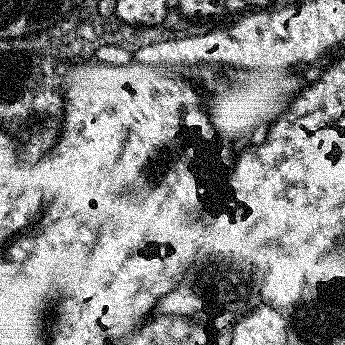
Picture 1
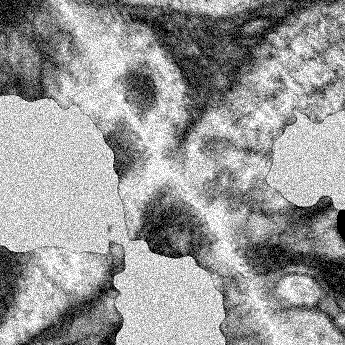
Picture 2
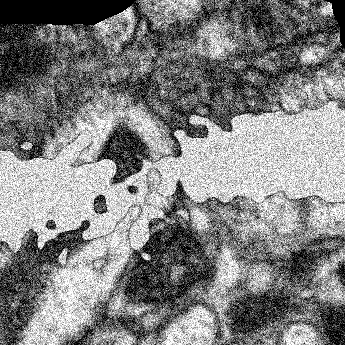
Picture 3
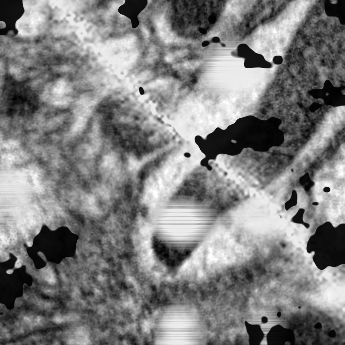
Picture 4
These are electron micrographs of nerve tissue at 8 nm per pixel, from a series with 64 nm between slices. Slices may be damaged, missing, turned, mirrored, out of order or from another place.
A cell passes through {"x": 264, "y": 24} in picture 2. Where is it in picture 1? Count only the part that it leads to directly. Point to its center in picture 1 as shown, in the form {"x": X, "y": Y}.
{"x": 292, "y": 85}

